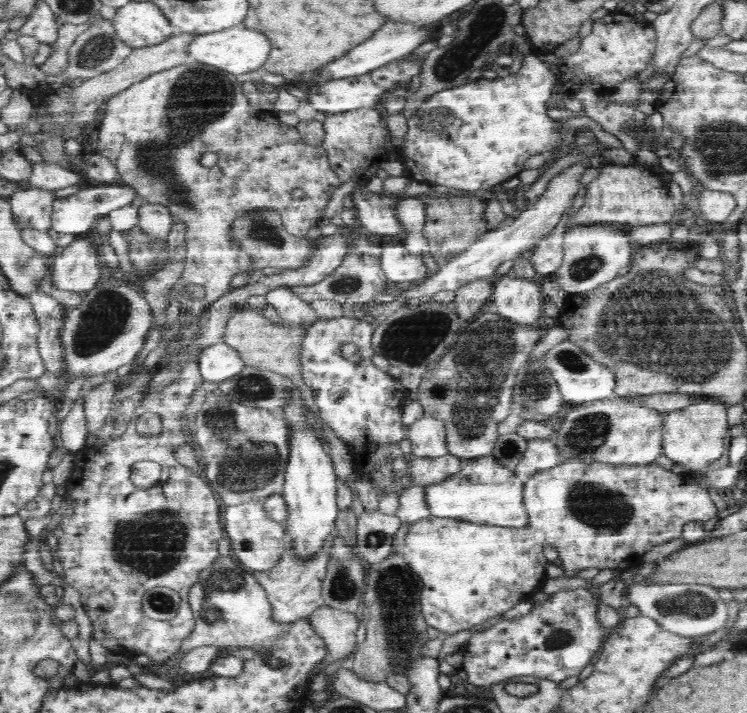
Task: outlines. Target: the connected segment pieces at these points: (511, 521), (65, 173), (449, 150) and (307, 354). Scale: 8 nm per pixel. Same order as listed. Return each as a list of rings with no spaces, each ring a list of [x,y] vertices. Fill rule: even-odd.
[[[489,455],[464,460],[458,474],[425,487],[425,501],[432,517],[522,528],[530,526],[523,501],[523,486],[515,471],[502,466]]]
[[[43,160],[40,163],[33,164],[28,182],[31,187],[37,189],[56,191],[67,186],[78,185],[83,179],[83,174],[68,170],[61,164],[47,163]]]
[[[530,52],[523,58],[523,65],[517,73],[503,78],[468,80],[462,86],[429,96],[418,112],[407,119],[404,142],[397,155],[405,168],[403,176],[416,182],[471,192],[486,190],[518,176],[530,156],[553,152],[564,142],[564,136],[560,135],[562,124],[552,121],[547,114],[546,101],[551,97],[554,84],[556,76],[548,65]]]
[[[343,316],[318,320],[302,336],[300,360],[303,382],[312,389],[323,422],[351,448],[356,474],[368,476],[380,499],[384,492],[393,492],[399,497],[408,488],[396,478],[393,461],[388,456],[391,444],[408,439],[408,426],[402,422],[402,406],[408,398],[408,390],[399,379],[392,378],[372,363],[376,354],[372,349],[374,327],[368,322]],[[349,343],[358,347],[359,363],[352,363],[342,355],[341,347]]]

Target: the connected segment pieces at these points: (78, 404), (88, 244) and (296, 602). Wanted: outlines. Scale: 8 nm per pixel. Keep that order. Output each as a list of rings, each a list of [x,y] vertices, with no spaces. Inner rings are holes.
[[[83,399],[76,401],[68,414],[60,421],[58,432],[59,447],[65,452],[75,454],[88,447],[87,422],[83,409]]]
[[[88,238],[74,239],[62,253],[51,258],[50,279],[56,289],[87,293],[100,280],[98,246]]]
[[[326,541],[324,547],[307,559],[300,559],[300,555],[298,555],[294,549],[288,548],[282,553],[278,564],[276,564],[274,568],[264,570],[264,572],[251,571],[253,577],[256,578],[256,581],[265,589],[270,605],[272,605],[272,617],[274,617],[274,621],[290,623],[296,622],[296,620],[302,620],[302,618],[309,618],[314,610],[318,610],[320,606],[324,605],[322,597],[322,580],[324,580],[326,576],[326,568],[328,568],[328,564],[330,564],[329,545],[331,544]]]

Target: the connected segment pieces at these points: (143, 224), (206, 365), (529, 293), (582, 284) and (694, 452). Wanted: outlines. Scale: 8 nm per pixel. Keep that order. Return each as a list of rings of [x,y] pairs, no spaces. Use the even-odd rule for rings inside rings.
[[[143,202],[138,212],[139,229],[150,238],[157,238],[167,242],[170,228],[172,228],[172,217],[170,211],[161,204],[150,204]]]
[[[224,341],[202,350],[197,360],[202,379],[209,383],[220,383],[244,370],[241,355]]]
[[[508,273],[495,279],[490,312],[521,326],[532,326],[544,311],[543,297],[537,281]]]
[[[572,226],[563,238],[563,258],[560,268],[550,276],[569,294],[579,295],[618,276],[620,268],[632,260],[632,242],[628,232],[618,232],[608,226]]]
[[[703,398],[694,404],[666,413],[662,424],[664,456],[689,471],[700,470],[727,452],[730,424],[727,421],[727,405],[714,398]]]

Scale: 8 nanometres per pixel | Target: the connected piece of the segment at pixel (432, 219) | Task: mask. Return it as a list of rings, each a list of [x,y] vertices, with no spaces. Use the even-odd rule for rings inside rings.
[[[432,194],[425,199],[426,222],[424,238],[430,240],[429,253],[439,266],[448,263],[456,255],[466,251],[472,242],[486,233],[489,228],[484,218],[486,202],[473,195],[452,196]]]

